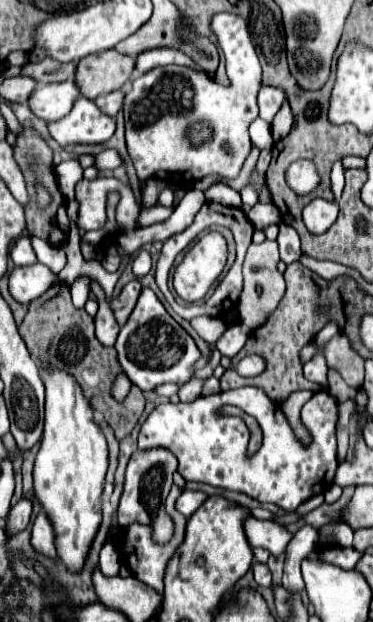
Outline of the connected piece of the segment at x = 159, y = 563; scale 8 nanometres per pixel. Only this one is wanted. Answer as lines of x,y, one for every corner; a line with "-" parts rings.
173,486
171,494
169,494
169,498
167,498
167,504
165,504
165,510
167,510
167,514
171,516
173,526
175,526
173,538
171,538
165,546
157,546
157,542
153,542
153,528
147,528
147,526
141,526
141,524
131,524
129,530
121,532
119,538
117,538
119,556
125,560
127,568
131,570
131,574
133,574
135,578
139,578
143,584
153,586
157,592
163,592
163,574
165,574
165,566
167,566
169,558
175,554
175,550
177,550
177,546
181,544
183,534
185,534
187,518
185,518
183,514
177,514
177,510
175,510
175,500
177,500
179,494
181,494
181,490
179,490
177,486

